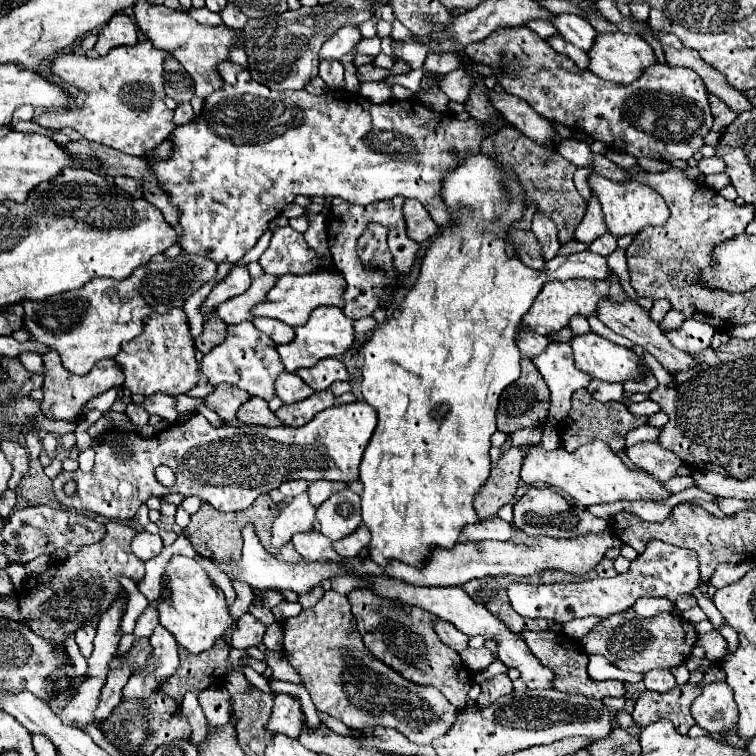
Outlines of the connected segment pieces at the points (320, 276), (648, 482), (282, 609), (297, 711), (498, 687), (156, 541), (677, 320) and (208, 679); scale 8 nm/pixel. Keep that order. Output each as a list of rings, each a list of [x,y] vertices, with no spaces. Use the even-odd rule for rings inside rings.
[[[321,270],[317,274],[307,274],[307,276],[283,276],[277,280],[277,284],[267,292],[265,300],[255,304],[251,314],[255,318],[267,316],[267,318],[277,318],[283,320],[289,326],[301,326],[309,320],[311,312],[317,306],[337,306],[341,308],[343,300],[341,294],[345,290],[345,278],[337,270]]]
[[[599,440],[585,444],[575,452],[567,452],[567,450],[547,452],[539,444],[533,446],[527,452],[527,458],[521,466],[521,480],[525,484],[535,484],[535,482],[549,484],[551,488],[571,496],[583,506],[617,502],[617,500],[651,500],[661,504],[671,496],[671,492],[663,486],[661,480],[657,480],[657,476],[639,468],[629,468],[615,452],[611,452],[611,448],[605,442]]]
[[[281,602],[279,606],[273,608],[273,614],[275,614],[277,622],[281,622],[281,620],[285,620],[285,618],[289,618],[289,616],[295,616],[295,614],[301,612],[301,610],[303,610],[303,606],[301,606],[299,602],[295,602],[295,604],[291,604],[291,602]]]
[[[277,694],[275,704],[273,704],[273,716],[267,724],[271,732],[281,732],[287,734],[289,738],[297,738],[301,734],[305,722],[305,714],[301,710],[299,698],[291,694]]]
[[[499,674],[491,680],[487,680],[485,684],[481,684],[481,696],[477,698],[477,704],[479,706],[487,706],[487,704],[493,704],[493,700],[497,700],[499,696],[505,696],[513,692],[513,684],[509,680],[507,674]]]
[[[139,532],[133,542],[131,542],[131,550],[137,558],[141,560],[149,560],[153,556],[157,556],[163,548],[163,540],[157,534],[149,534],[149,532]]]
[[[669,310],[669,312],[665,314],[665,318],[659,322],[659,328],[661,328],[663,332],[669,332],[669,330],[677,330],[677,328],[683,324],[683,320],[685,320],[685,316],[681,316],[681,312]]]
[[[223,638],[217,640],[213,648],[201,654],[191,654],[189,650],[179,648],[179,656],[181,656],[179,670],[171,676],[171,680],[167,680],[161,686],[161,692],[177,700],[183,700],[187,692],[199,694],[211,684],[223,684],[223,674],[231,668],[231,664],[227,662],[229,646]]]

